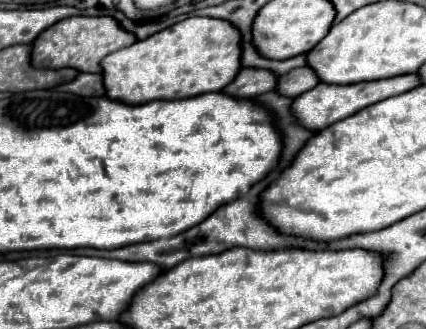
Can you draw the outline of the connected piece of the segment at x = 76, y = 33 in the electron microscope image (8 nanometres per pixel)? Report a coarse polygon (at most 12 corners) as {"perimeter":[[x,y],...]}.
{"perimeter":[[67,17],[31,45],[37,69],[101,73],[135,43],[111,17]]}

